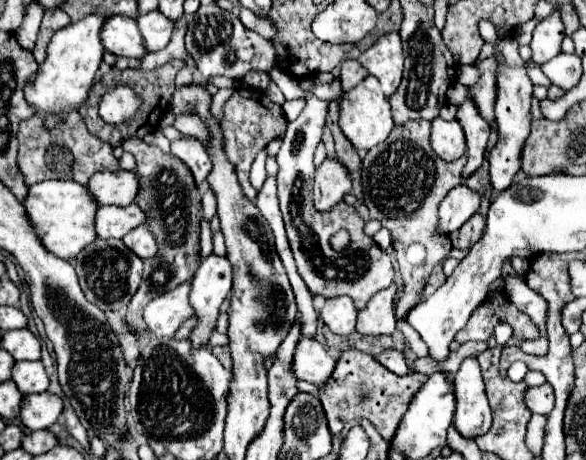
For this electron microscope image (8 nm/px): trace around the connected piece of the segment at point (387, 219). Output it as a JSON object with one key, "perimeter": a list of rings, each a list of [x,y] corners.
{"perimeter":[[[410,121],[410,125],[404,127],[394,127],[388,139],[368,151],[368,155],[362,161],[362,189],[364,189],[364,201],[366,207],[370,209],[372,219],[378,219],[382,227],[390,229],[394,235],[394,249],[396,249],[396,259],[400,265],[400,273],[404,279],[404,291],[400,293],[398,305],[396,305],[396,319],[404,321],[408,311],[422,301],[424,287],[428,283],[428,277],[432,269],[446,259],[446,255],[452,251],[450,239],[438,231],[438,205],[442,199],[448,195],[450,189],[462,185],[462,171],[466,165],[466,157],[446,163],[442,161],[432,145],[430,145],[430,121]]]}

